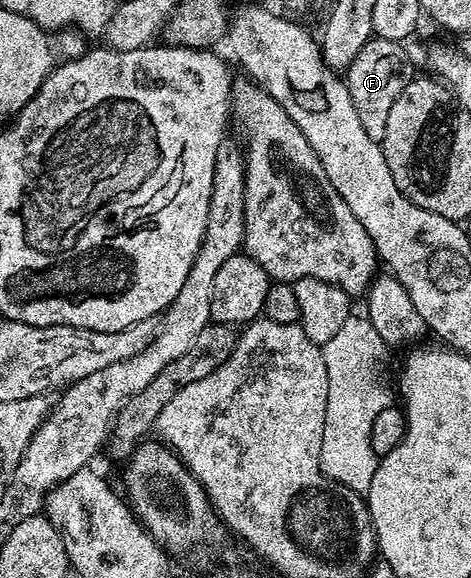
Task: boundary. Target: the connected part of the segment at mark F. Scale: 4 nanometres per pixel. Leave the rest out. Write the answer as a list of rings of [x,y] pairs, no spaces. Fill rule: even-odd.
[[[374,35],[364,44],[362,51],[358,51],[358,55],[348,64],[346,70],[350,99],[354,99],[354,111],[358,111],[358,119],[366,130],[366,135],[370,135],[370,139],[375,141],[383,142],[390,107],[394,107],[394,99],[402,95],[402,91],[414,77],[409,50],[404,48],[401,42]]]

